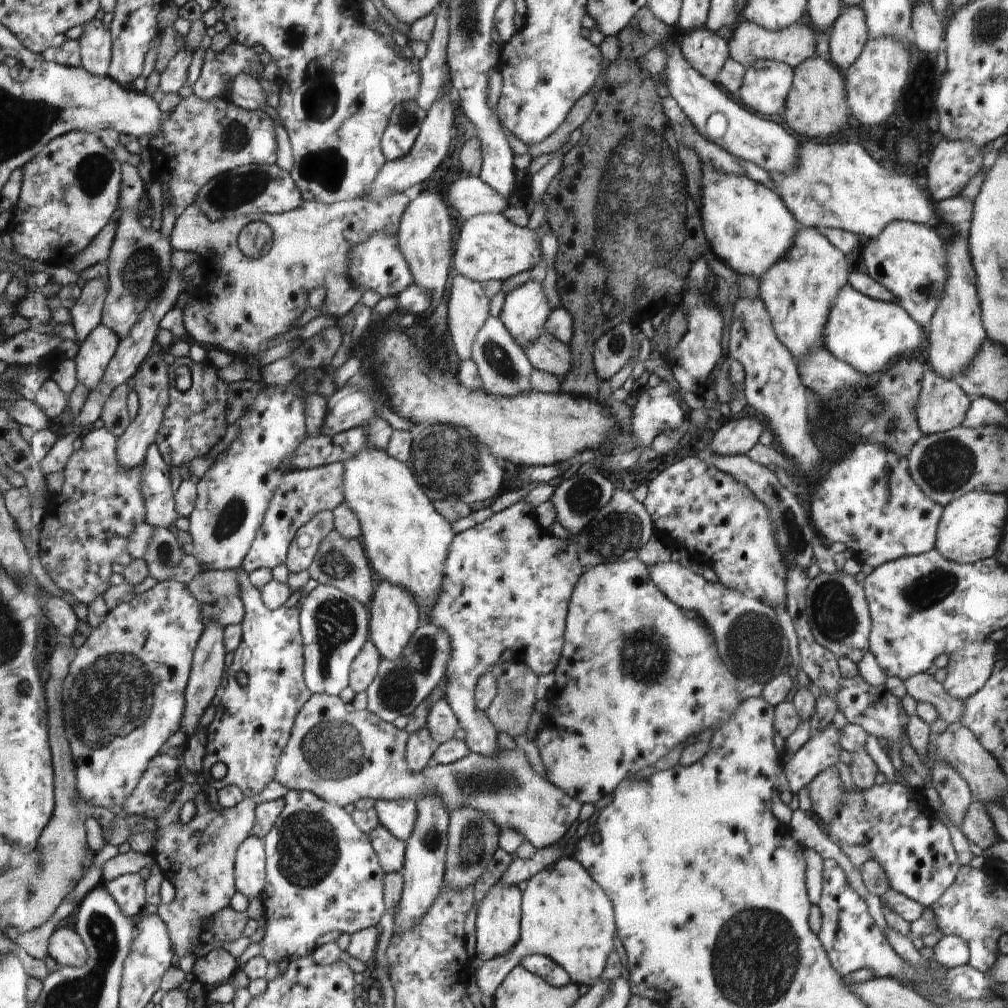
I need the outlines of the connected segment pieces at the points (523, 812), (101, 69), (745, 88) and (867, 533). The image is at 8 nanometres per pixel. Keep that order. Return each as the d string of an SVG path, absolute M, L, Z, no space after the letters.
M313 693L301 712L297 714L289 742L280 756L273 780L283 784L288 790L310 791L318 798L336 803L338 806L354 804L360 798L372 798L377 801L403 798L416 800L418 797L425 797L428 793L436 793L442 797L450 813L453 813L454 809L471 806L487 814L488 818L498 826L516 829L537 849L556 844L578 818L580 801L574 797L570 798L561 787L534 772L525 753L519 748L513 751L502 750L493 757L469 752L464 758L452 764L429 764L416 774L410 770L406 760L408 740L409 734L404 729L398 729L392 723L387 723L368 709L362 712L354 712L354 710L346 712L339 696Z
M93 18L83 25L79 39L81 66L90 74L106 77L111 59L111 34L103 20Z
M758 59L745 67L738 94L742 103L759 115L783 114L786 95L792 88L794 69L786 63Z
M871 443L857 445L848 456L830 467L828 473L817 480L815 492L810 494L808 512L816 533L826 544L842 542L853 552L861 565L878 568L900 557L919 555L935 548L937 526L943 506L928 498L914 482L909 470L909 459Z

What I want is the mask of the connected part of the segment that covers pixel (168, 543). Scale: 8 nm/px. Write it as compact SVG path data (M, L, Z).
M155 527L142 559L146 561L149 576L159 583L173 578L175 566L184 554L170 528Z

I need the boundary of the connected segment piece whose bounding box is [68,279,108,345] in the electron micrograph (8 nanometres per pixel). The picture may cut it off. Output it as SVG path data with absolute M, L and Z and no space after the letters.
M107 279L87 281L81 288L80 298L69 309L72 326L68 332L76 344L80 345L83 340L86 340L88 334L101 322L107 286Z

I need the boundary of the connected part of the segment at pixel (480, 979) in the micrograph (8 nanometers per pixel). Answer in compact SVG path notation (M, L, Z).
M573 856L558 859L550 868L543 868L526 882L527 886L522 898L522 914L520 926L520 940L516 946L510 949L504 956L496 957L484 962L476 971L476 981L481 997L490 1002L498 988L509 976L509 972L516 965L521 964L524 957L541 954L556 961L568 973L569 977L577 985L592 986L594 980L602 974L606 966L608 952L612 950L612 936L614 936L615 912L612 912L612 903L606 893L592 875Z

